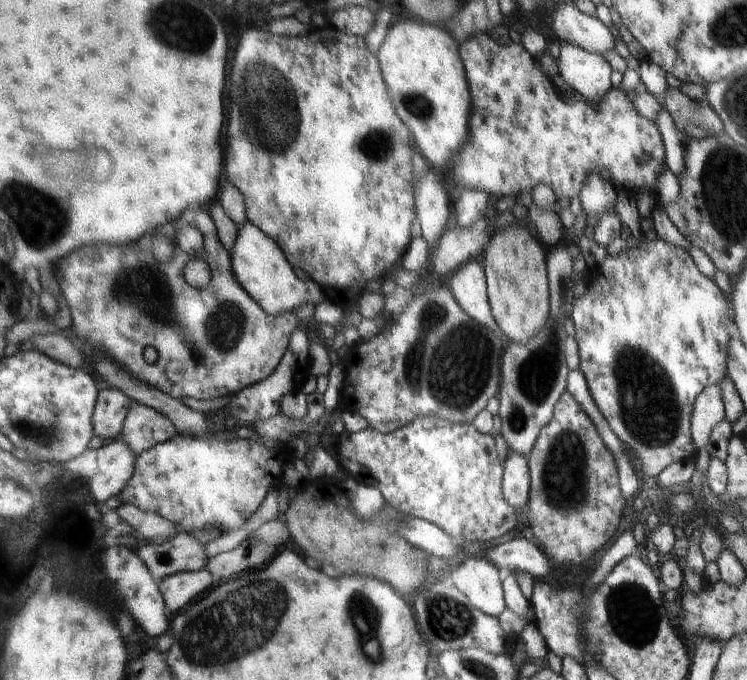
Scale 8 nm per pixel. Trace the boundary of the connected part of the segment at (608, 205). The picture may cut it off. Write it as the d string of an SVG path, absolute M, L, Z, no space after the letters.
M590 172L588 180L584 182L579 198L583 213L589 215L612 212L618 192L612 186L603 172Z

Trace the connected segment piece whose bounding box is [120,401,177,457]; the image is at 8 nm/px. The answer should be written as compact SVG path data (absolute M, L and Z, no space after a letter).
M134 401L134 404L130 404L130 408L126 410L124 431L120 439L125 441L130 446L130 452L134 452L134 456L138 457L142 452L146 452L150 448L172 440L176 434L174 424L164 414L160 414L160 412Z

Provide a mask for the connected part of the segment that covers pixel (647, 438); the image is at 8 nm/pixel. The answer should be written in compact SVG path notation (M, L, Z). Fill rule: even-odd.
M659 237L656 240L643 238L636 248L628 248L616 256L608 255L603 265L593 270L588 278L584 296L578 299L574 306L570 308L571 319L574 322L576 333L578 358L580 358L579 372L586 378L590 396L592 396L598 412L602 414L602 418L606 420L606 424L610 426L614 436L626 446L630 446L630 451L638 454L636 456L640 458L642 470L647 477L656 478L670 464L696 460L698 449L691 434L694 402L704 388L712 384L718 384L727 377L726 358L730 334L728 333L729 313L724 297L725 294L720 291L714 280L706 278L694 265L687 250L672 246L672 244L661 240Z

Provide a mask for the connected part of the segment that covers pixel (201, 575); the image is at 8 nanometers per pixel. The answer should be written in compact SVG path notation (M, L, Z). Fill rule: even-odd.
M204 567L202 570L184 572L168 576L157 582L165 606L172 612L182 610L194 598L198 598L214 584L212 574Z

